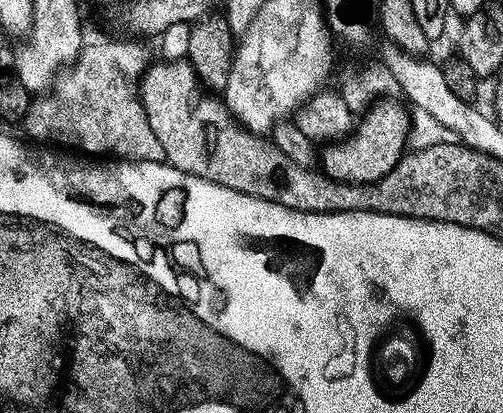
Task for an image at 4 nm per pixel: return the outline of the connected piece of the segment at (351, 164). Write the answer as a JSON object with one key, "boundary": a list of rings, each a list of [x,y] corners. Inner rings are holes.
{"boundary":[[[384,98],[376,103],[380,104],[374,105],[372,109],[369,107],[363,113],[364,121],[361,124],[359,121],[347,138],[325,147],[328,149],[320,156],[324,163],[323,175],[343,184],[373,184],[375,180],[380,180],[390,174],[390,170],[394,170],[394,166],[406,152],[410,120],[407,115],[400,113],[399,106],[391,99]]]}

